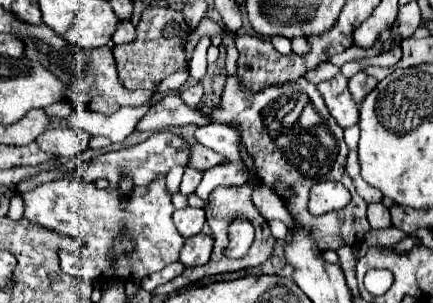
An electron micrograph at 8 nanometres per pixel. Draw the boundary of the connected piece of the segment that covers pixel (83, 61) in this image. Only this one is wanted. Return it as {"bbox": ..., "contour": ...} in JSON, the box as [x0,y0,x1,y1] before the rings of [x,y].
{"bbox":[68,46,153,114],"contour":[[[108,46],[102,48],[92,48],[92,50],[82,50],[76,56],[78,66],[74,66],[74,82],[72,82],[72,92],[68,92],[68,100],[74,104],[74,98],[82,102],[88,110],[92,112],[102,112],[102,114],[114,114],[122,106],[141,106],[153,98],[153,92],[149,90],[124,90],[118,74],[116,74],[116,62],[112,56],[112,50]]]}

